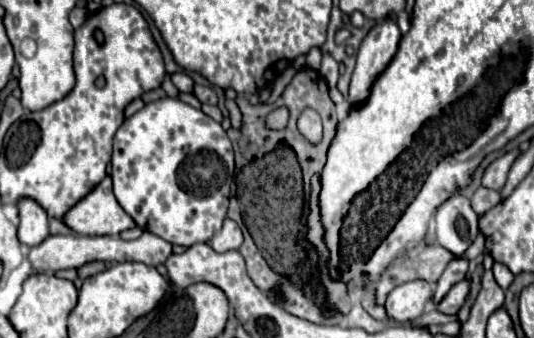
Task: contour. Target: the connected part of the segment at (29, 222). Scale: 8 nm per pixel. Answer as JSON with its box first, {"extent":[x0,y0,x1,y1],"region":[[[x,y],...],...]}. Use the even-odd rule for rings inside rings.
{"extent":[19,199,49,247],"region":[[[21,199],[19,203],[19,241],[25,243],[27,247],[39,245],[47,235],[49,235],[49,221],[47,221],[47,211],[33,199]]]}

